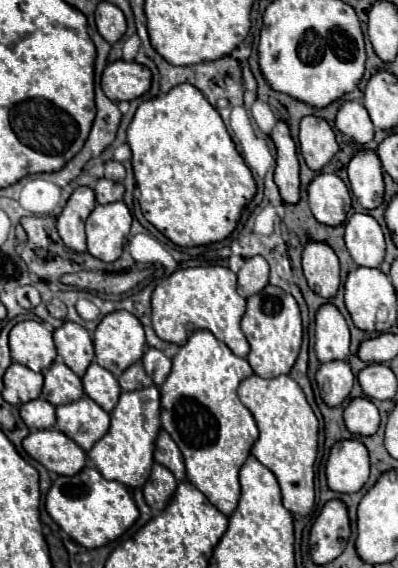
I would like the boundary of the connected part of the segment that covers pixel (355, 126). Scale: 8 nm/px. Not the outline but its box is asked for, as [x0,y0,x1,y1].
[336,102,374,148]

